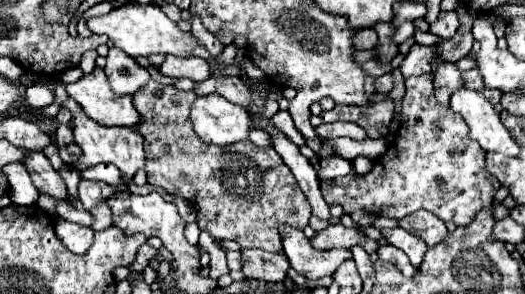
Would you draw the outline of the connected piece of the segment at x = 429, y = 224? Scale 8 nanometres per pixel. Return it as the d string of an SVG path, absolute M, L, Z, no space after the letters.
M419 210L415 214L409 214L405 218L399 220L399 226L401 228L409 228L413 234L417 234L427 246L433 246L433 244L439 244L445 234L447 234L447 228L445 228L445 222L439 220L435 214L427 212L427 210Z

